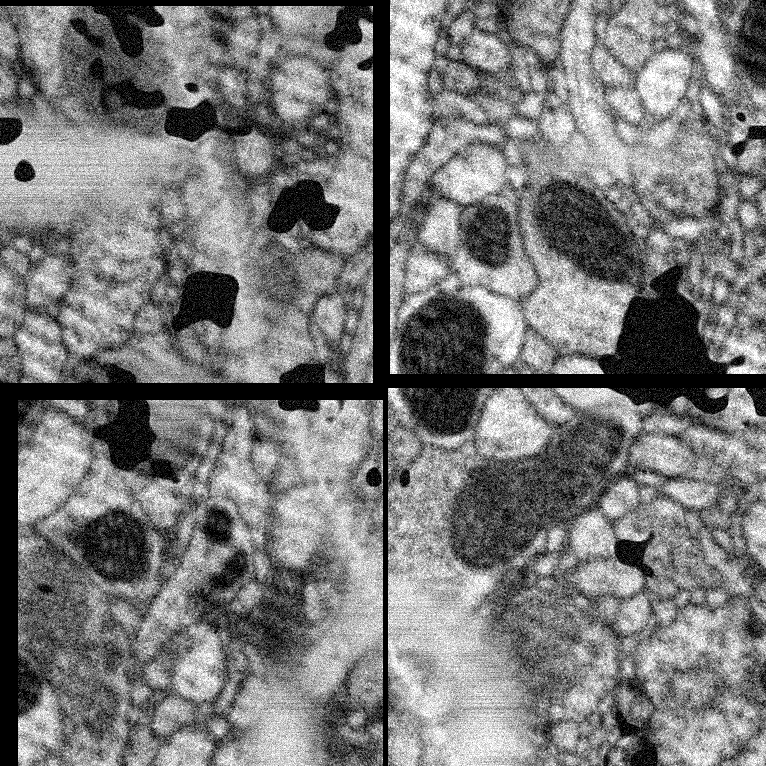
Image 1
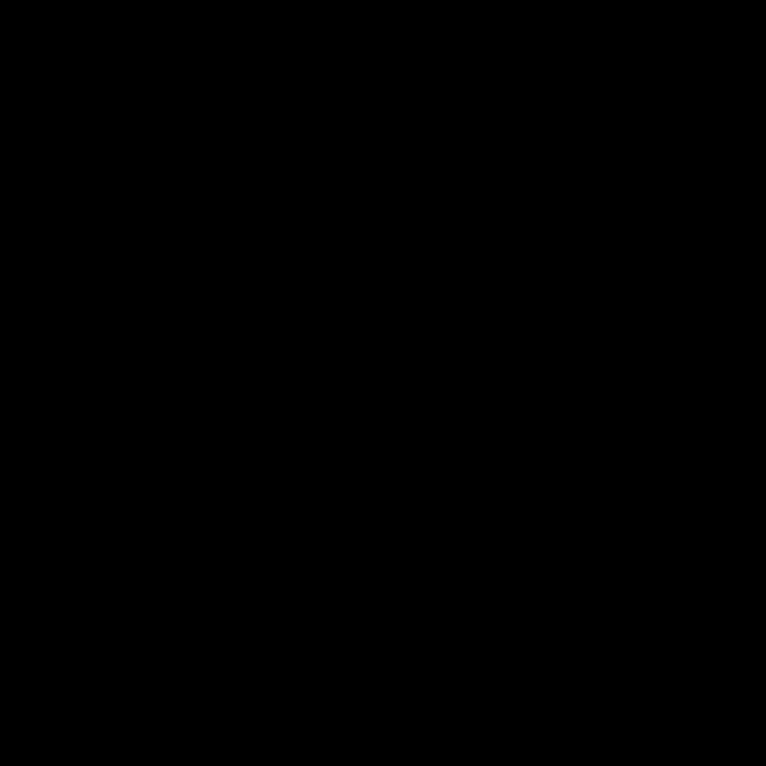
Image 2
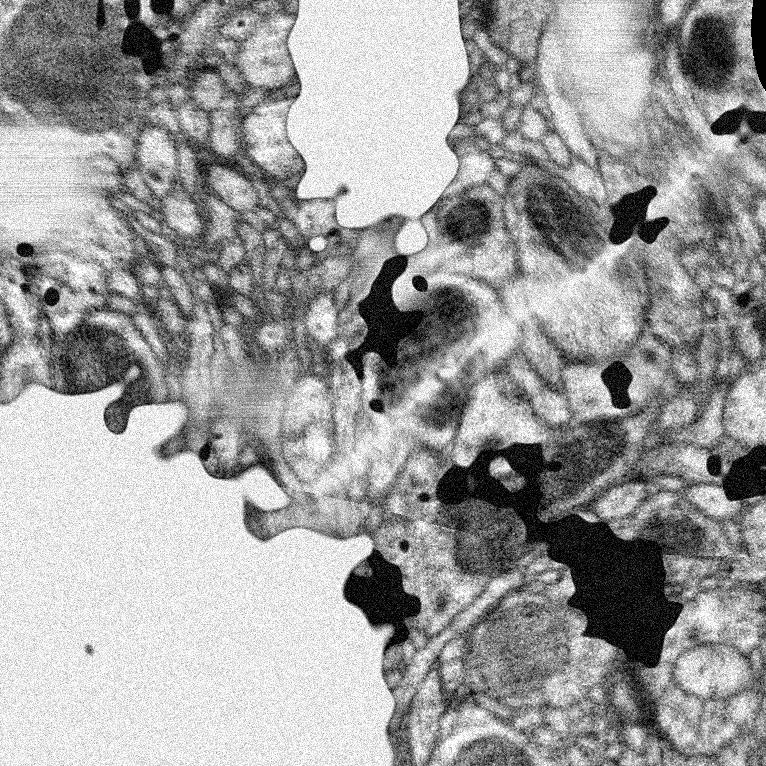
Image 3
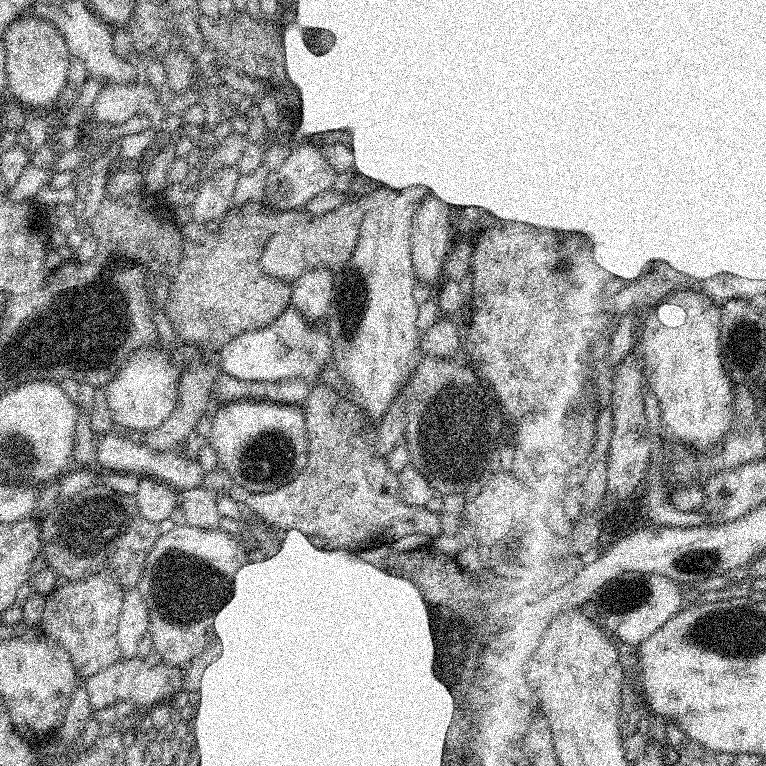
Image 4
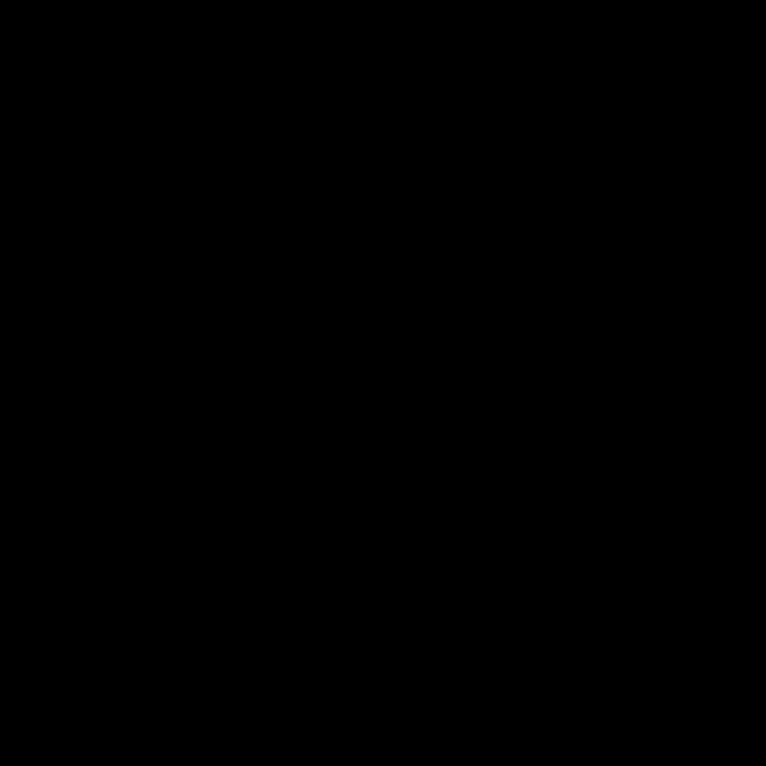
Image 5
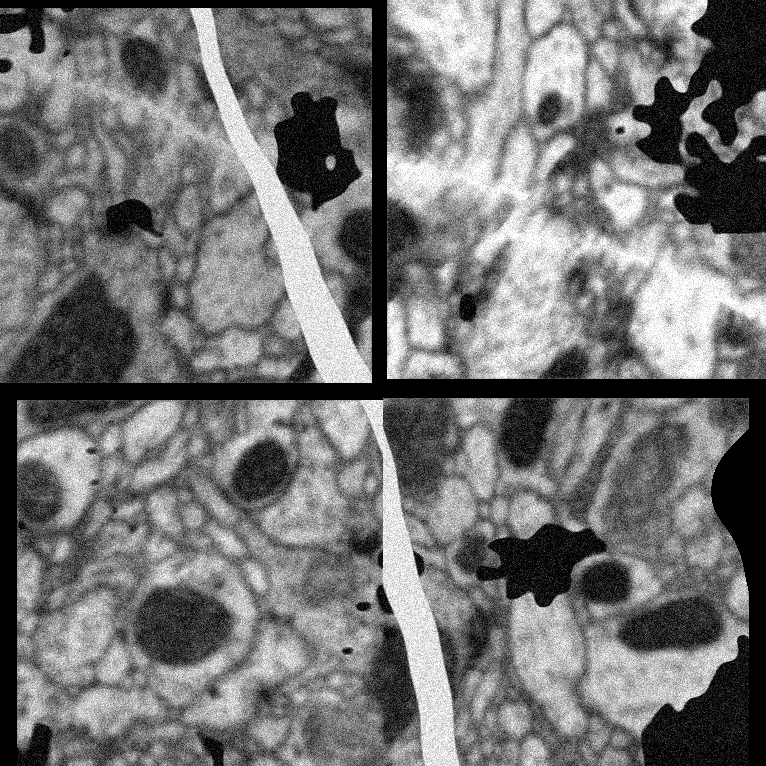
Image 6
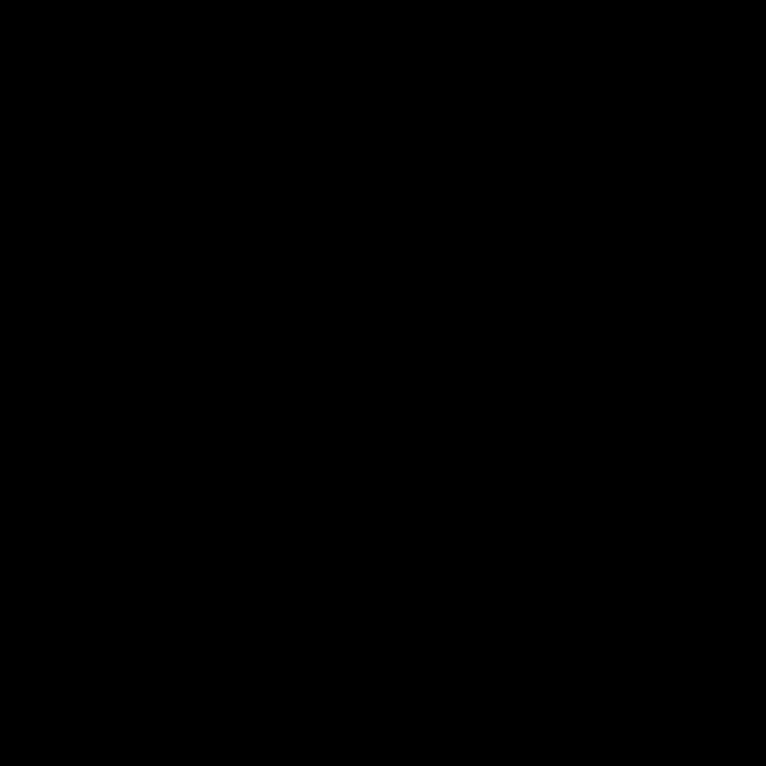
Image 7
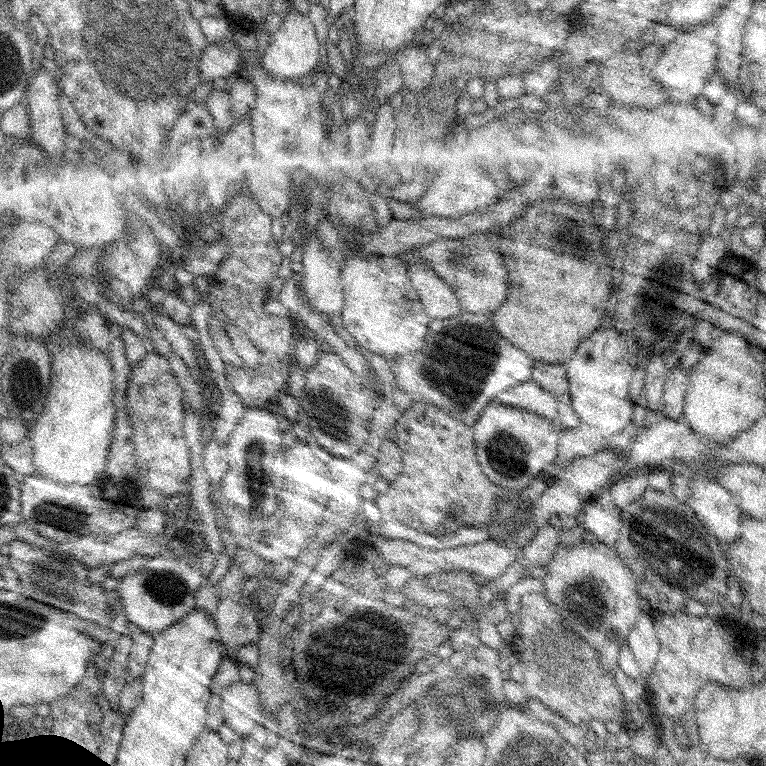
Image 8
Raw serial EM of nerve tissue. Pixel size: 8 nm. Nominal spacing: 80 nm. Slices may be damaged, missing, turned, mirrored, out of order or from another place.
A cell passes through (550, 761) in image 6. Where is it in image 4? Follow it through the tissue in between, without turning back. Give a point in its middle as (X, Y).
(537, 747)

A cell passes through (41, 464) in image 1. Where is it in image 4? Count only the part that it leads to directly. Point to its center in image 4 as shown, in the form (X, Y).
(681, 338)

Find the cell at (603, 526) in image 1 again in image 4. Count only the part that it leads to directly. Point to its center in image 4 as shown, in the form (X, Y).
(155, 500)

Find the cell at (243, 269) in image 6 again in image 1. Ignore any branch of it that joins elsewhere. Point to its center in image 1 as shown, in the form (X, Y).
(590, 268)

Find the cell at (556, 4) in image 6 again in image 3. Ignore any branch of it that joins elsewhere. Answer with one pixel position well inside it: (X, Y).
(271, 54)

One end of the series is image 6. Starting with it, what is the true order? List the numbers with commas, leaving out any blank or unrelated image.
6, 4, 8, 3, 1

